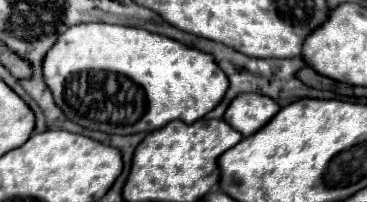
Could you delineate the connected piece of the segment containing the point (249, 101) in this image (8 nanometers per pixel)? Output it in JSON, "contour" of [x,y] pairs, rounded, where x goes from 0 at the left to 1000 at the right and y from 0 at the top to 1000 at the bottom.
{"contour":[[[659,460],[616,540],[610,599],[632,639],[676,678],[714,639],[757,550],[763,520],[747,490],[708,460]]]}

